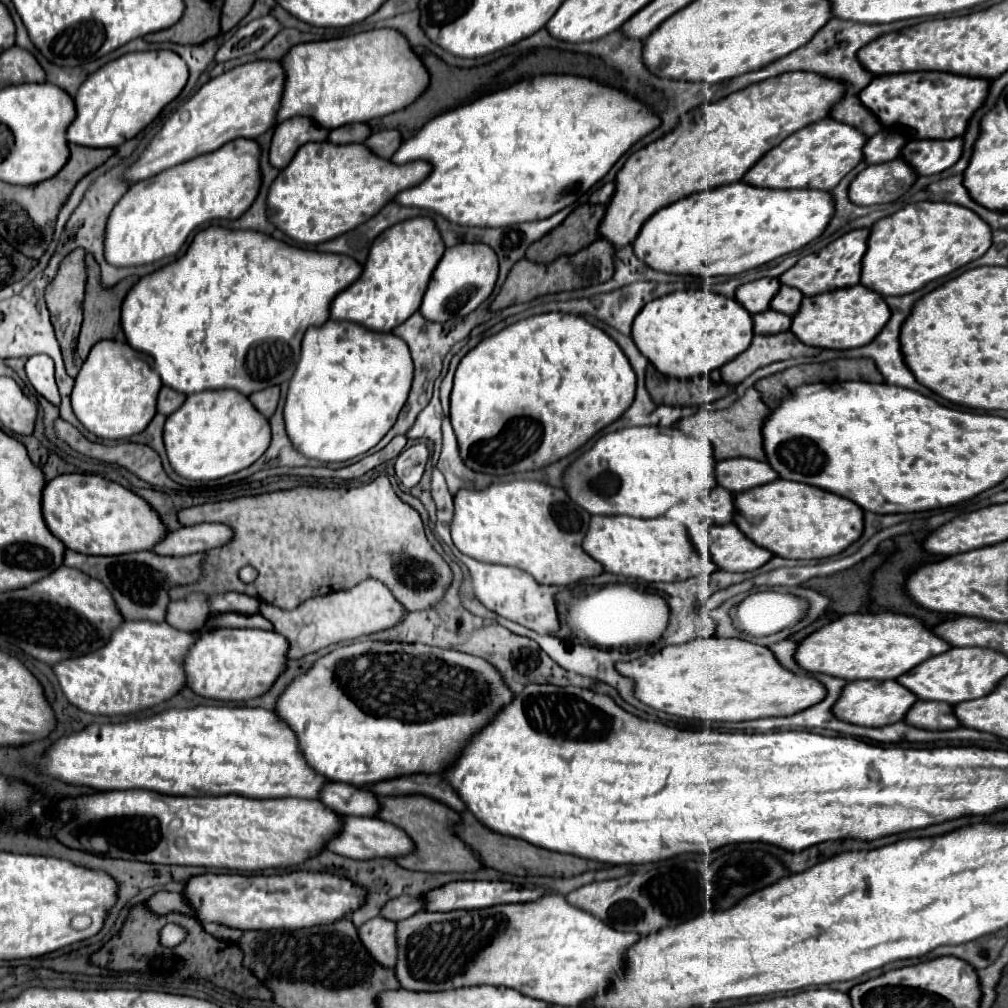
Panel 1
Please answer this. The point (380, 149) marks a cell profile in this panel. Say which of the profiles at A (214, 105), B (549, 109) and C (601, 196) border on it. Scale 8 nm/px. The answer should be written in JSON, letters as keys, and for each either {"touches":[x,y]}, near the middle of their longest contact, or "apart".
{"A":"apart","B":{"touches":[396,150]},"C":"apart"}

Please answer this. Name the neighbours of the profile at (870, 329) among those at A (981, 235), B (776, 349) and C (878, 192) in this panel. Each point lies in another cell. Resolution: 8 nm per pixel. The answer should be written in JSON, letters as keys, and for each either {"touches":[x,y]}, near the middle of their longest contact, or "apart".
{"A":{"touches":[872,289]},"B":{"touches":[802,341]},"C":"apart"}

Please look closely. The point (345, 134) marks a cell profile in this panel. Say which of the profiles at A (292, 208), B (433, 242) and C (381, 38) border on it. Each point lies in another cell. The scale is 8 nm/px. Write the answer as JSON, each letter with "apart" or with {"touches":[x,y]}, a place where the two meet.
{"A":{"touches":[343,144]},"B":"apart","C":{"touches":[348,123]}}

